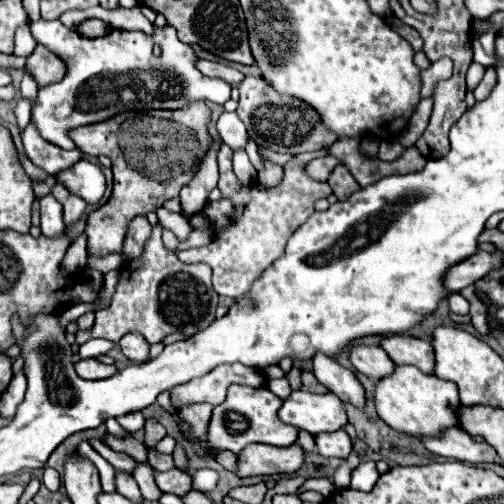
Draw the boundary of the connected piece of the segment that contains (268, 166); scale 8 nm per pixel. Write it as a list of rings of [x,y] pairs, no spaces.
[[[262,159],[262,161],[264,161],[264,169],[258,171],[258,183],[260,183],[262,187],[266,187],[266,189],[272,189],[272,187],[280,185],[280,181],[282,181],[282,177],[284,177],[280,165],[270,163],[270,161],[266,161],[266,159]]]

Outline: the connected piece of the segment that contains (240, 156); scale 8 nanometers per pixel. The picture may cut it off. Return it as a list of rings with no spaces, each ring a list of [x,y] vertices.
[[[246,151],[234,153],[234,173],[236,173],[240,185],[254,185],[256,183],[256,169],[252,167]]]

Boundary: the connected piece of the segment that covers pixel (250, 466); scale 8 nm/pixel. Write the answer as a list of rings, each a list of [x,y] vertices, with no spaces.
[[[252,443],[238,455],[238,475],[292,475],[304,463],[304,449],[294,443],[284,449],[264,443]]]

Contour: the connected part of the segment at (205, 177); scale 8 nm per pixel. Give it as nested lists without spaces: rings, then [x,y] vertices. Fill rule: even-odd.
[[[214,143],[214,147],[202,161],[202,165],[196,171],[196,175],[192,177],[192,181],[182,187],[182,191],[180,191],[182,215],[196,215],[196,213],[202,213],[202,209],[206,207],[208,195],[218,183],[216,153],[218,153],[218,143]]]

